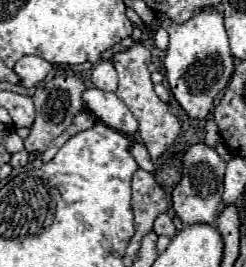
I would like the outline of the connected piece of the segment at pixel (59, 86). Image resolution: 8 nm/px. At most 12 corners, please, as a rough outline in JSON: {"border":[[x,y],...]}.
{"border":[[58,74],[32,96],[36,120],[26,138],[30,154],[90,112],[86,84]]}

